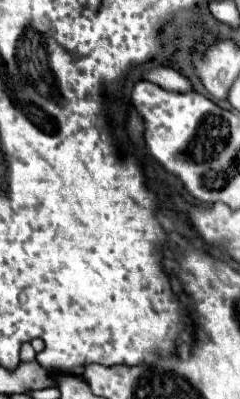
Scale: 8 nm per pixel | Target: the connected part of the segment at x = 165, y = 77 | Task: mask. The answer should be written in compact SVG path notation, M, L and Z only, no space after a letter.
M155 68L145 78L155 82L157 86L161 86L163 90L173 90L173 92L189 92L189 90L193 90L193 84L189 82L189 78L185 78L183 74L171 70L171 68Z

